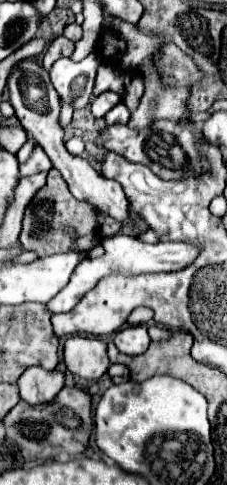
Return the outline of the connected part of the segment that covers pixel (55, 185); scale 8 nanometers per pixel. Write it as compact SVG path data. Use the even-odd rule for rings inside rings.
M50 169L46 185L34 195L34 199L26 207L20 245L24 247L24 251L34 251L38 257L46 257L46 255L70 251L76 237L96 231L98 231L98 211L90 203L74 199L58 169Z

